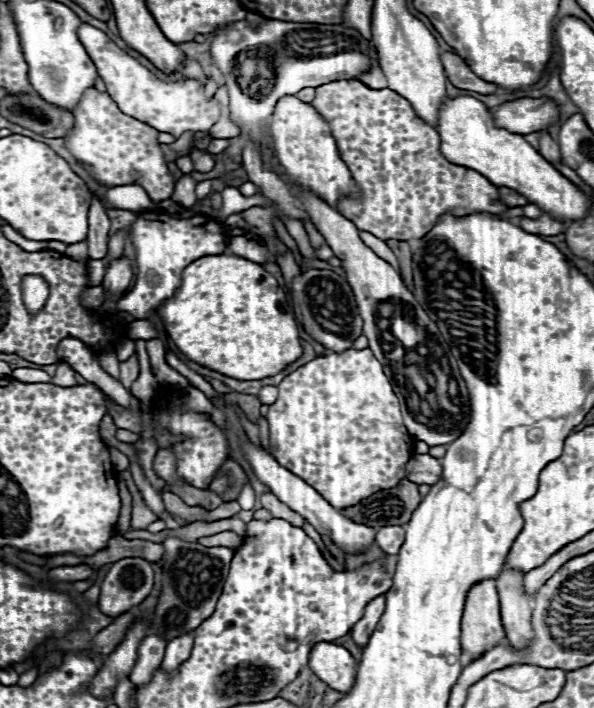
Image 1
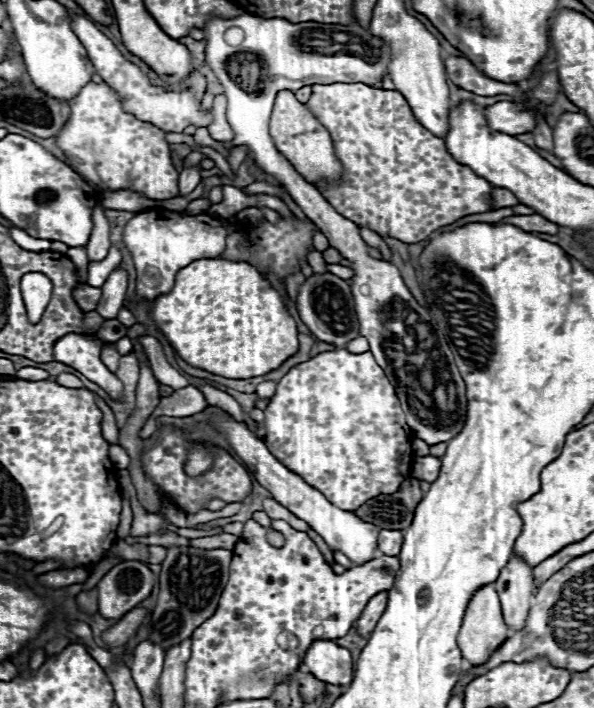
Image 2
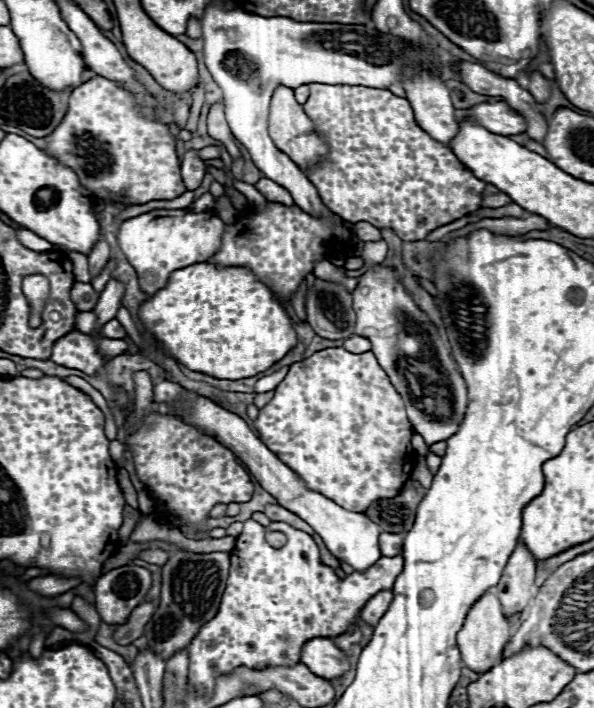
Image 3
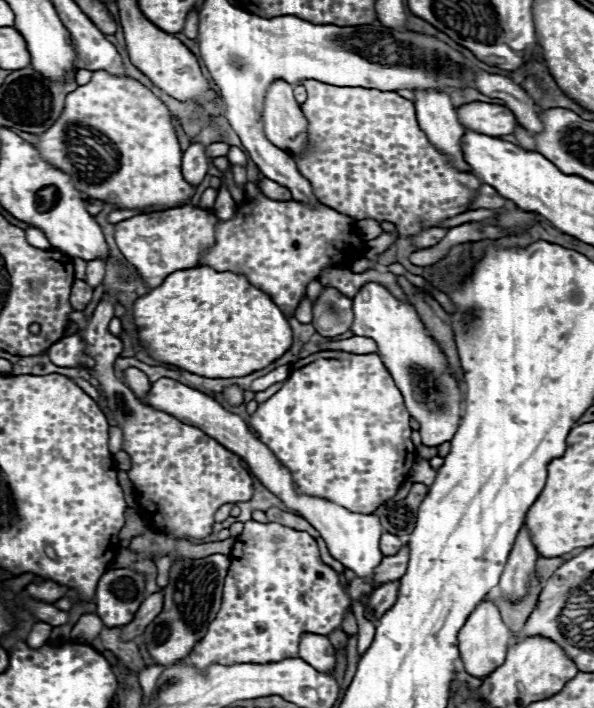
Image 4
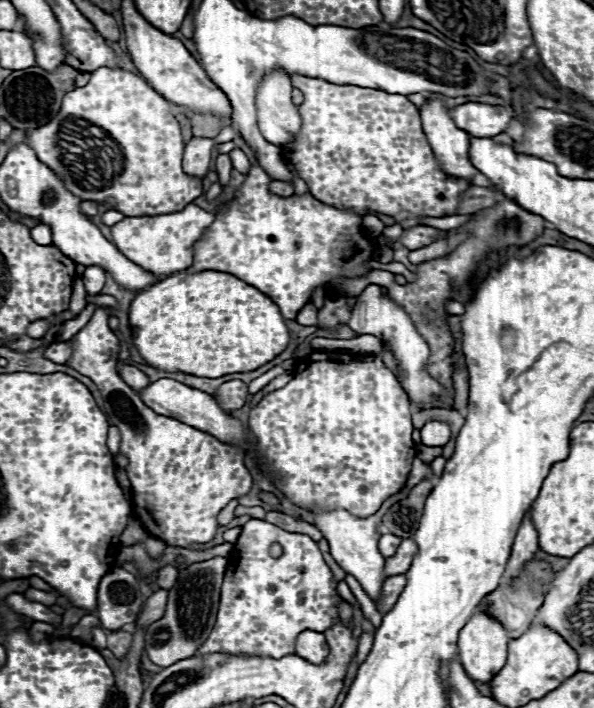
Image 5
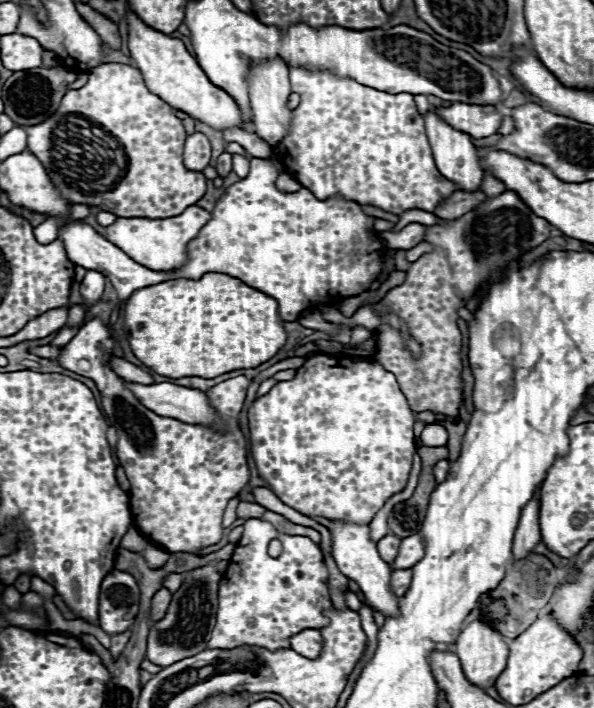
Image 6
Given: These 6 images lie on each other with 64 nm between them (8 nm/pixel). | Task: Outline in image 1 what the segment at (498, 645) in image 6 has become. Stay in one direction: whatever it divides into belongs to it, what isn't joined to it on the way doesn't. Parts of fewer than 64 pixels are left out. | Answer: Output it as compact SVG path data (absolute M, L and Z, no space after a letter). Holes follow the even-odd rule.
M492 578L476 582L466 596L462 616L462 648L476 660L486 652L488 644L504 640L506 632L500 622L500 604Z

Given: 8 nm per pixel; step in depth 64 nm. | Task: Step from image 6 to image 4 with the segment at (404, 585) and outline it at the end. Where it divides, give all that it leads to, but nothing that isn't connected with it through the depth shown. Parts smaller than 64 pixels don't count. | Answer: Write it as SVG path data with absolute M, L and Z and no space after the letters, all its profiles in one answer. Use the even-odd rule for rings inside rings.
M398 582L382 584L380 588L376 588L368 598L370 614L374 618L380 618L392 606L392 602L396 602L396 594L398 594Z

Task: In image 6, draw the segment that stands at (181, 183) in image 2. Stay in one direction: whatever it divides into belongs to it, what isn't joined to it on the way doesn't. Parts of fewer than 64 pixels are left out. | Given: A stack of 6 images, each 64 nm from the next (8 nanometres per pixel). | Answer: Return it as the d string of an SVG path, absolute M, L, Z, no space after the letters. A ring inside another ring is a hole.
M194 132L184 144L184 166L194 172L202 172L210 162L210 140L204 134Z

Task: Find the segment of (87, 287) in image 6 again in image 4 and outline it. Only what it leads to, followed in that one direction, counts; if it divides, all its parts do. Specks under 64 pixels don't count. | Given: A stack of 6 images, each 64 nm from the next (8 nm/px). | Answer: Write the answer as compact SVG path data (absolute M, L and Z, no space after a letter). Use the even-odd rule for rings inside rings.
M96 258L96 260L90 260L88 262L88 270L86 270L86 282L96 288L102 278L104 278L104 268L106 268L106 260L104 258Z

